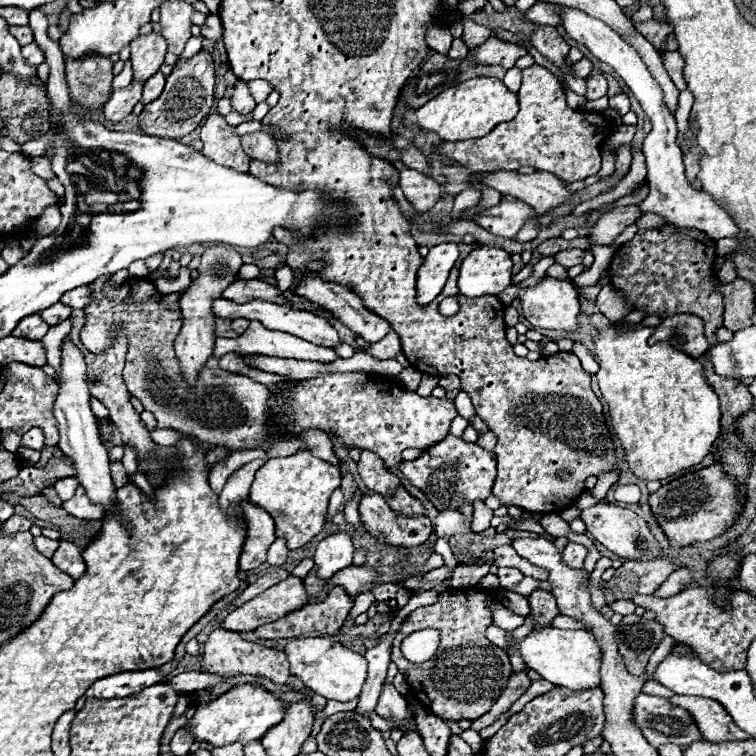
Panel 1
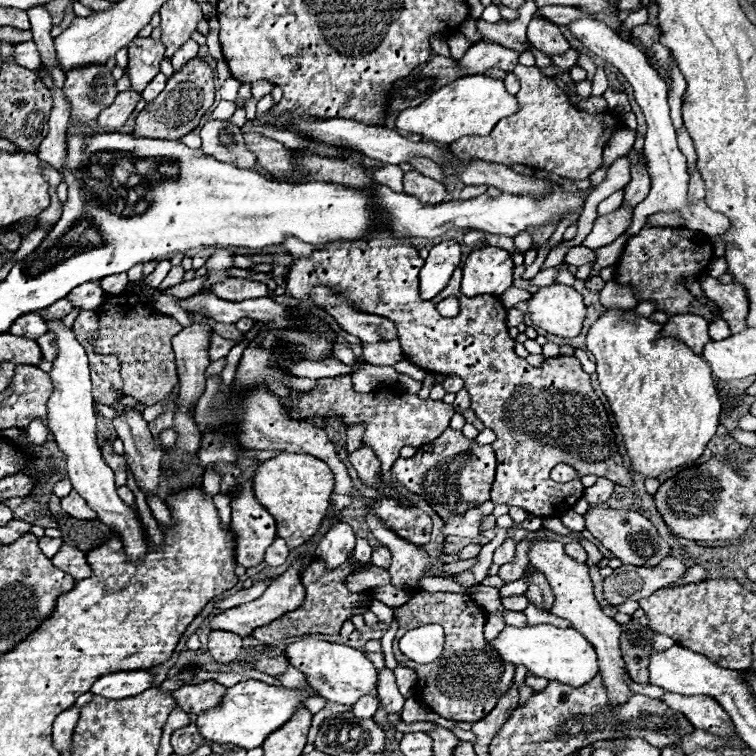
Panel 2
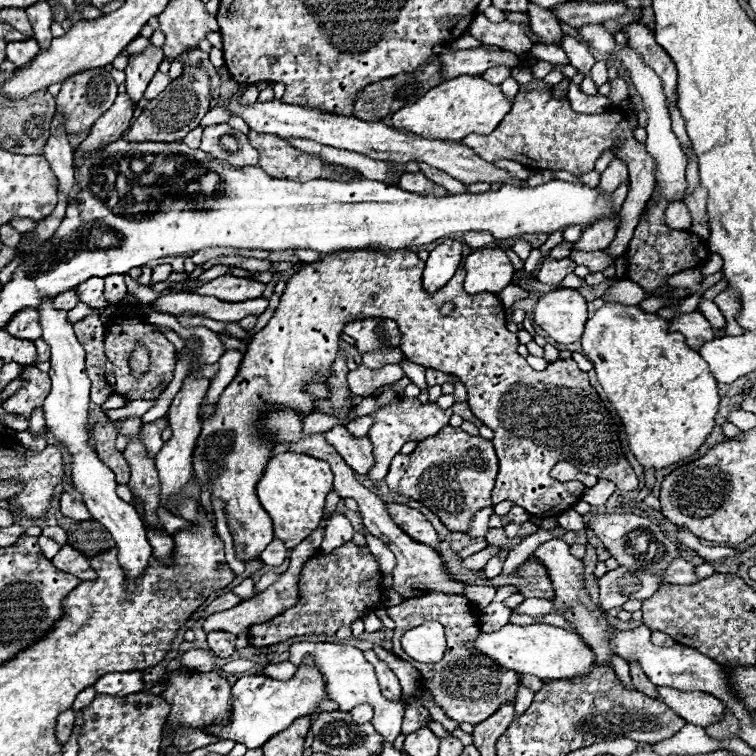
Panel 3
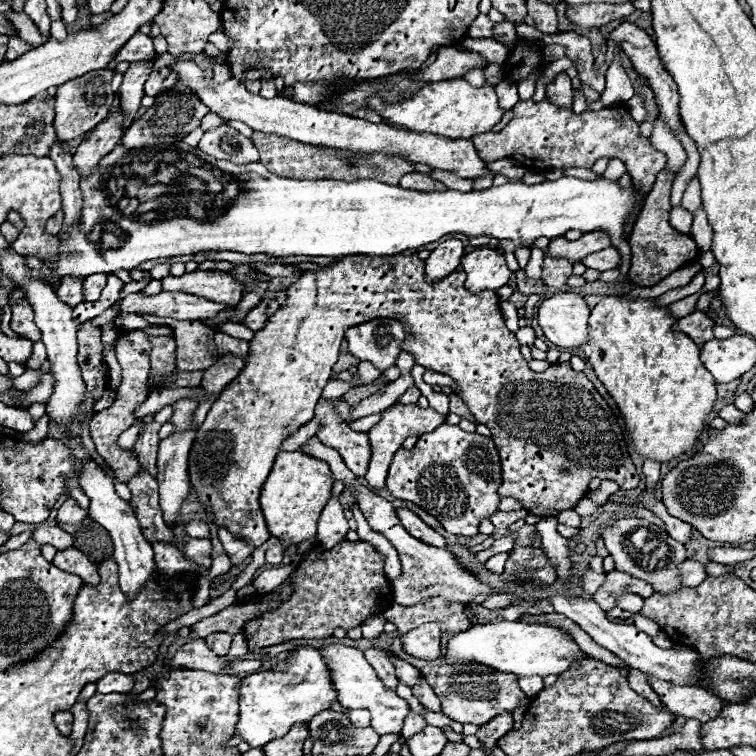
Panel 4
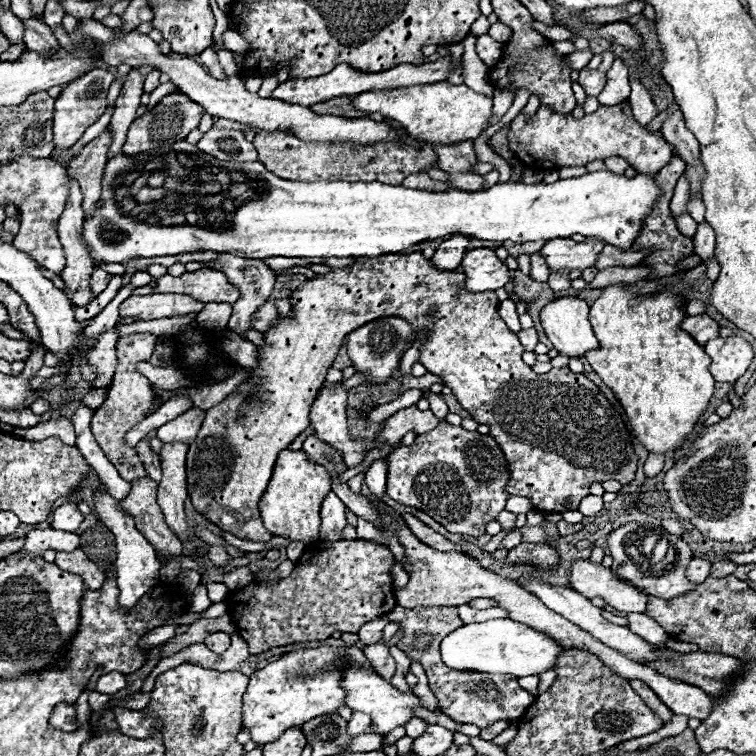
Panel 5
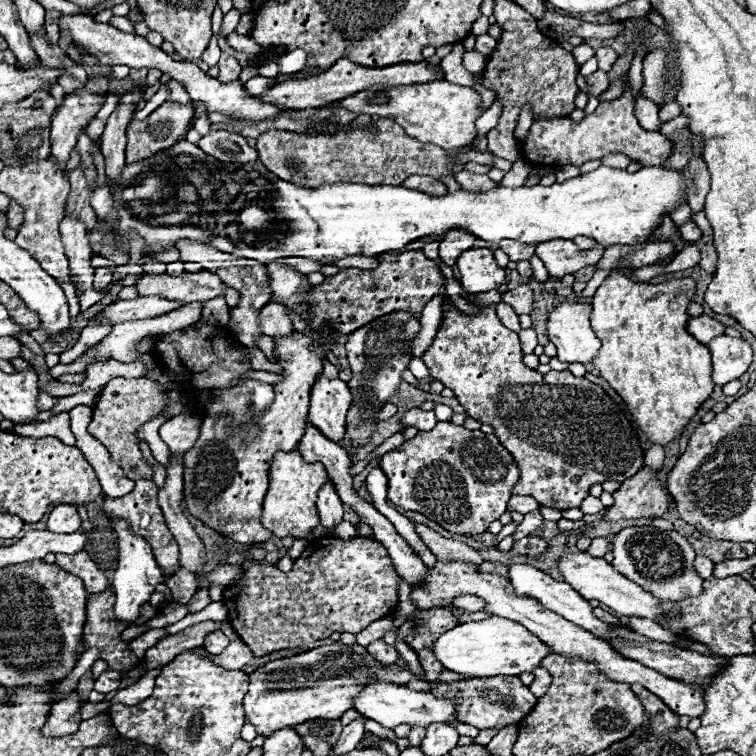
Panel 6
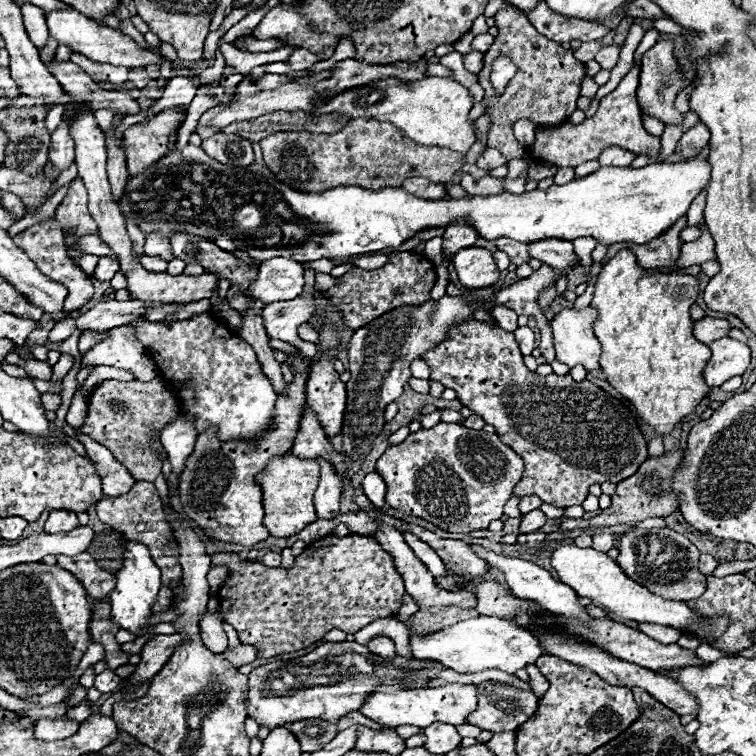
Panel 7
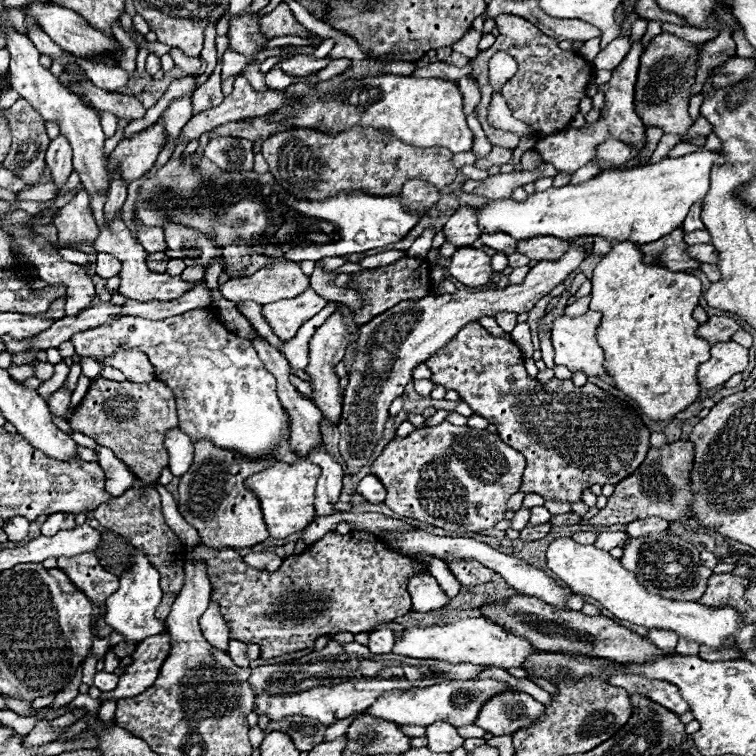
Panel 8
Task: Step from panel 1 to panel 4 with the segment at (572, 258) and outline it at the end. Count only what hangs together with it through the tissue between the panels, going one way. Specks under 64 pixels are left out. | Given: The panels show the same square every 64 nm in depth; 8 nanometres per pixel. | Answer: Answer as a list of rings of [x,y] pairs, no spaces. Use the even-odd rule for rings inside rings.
[[[610,246],[610,248],[604,248],[600,252],[594,252],[592,256],[586,256],[582,262],[588,268],[594,268],[594,270],[604,272],[604,270],[610,270],[610,268],[616,268],[618,266],[620,254],[618,254],[618,250],[614,246]]]

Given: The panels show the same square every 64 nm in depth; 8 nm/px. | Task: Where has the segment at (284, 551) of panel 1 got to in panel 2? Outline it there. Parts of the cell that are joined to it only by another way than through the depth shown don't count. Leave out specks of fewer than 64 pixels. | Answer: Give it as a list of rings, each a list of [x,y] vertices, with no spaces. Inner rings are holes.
[[[276,538],[276,540],[272,542],[272,546],[266,550],[264,562],[266,562],[268,566],[280,566],[280,564],[284,564],[286,558],[288,558],[288,546],[284,544],[284,540]]]

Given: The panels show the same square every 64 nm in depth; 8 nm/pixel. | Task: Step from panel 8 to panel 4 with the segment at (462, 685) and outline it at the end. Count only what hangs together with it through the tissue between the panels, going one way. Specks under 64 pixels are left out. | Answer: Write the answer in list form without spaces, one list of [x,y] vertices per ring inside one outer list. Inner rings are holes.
[[[342,644],[318,646],[318,650],[324,656],[324,662],[328,664],[328,670],[332,672],[332,688],[336,688],[336,692],[340,696],[338,702],[342,704],[342,708],[346,708],[346,710],[354,710],[354,708],[370,710],[372,712],[372,728],[378,734],[400,732],[400,728],[404,724],[404,718],[410,712],[408,702],[404,698],[396,696],[396,692],[384,688],[384,684],[376,676],[376,672],[372,670],[372,666],[364,660],[364,654],[358,648],[342,646]]]

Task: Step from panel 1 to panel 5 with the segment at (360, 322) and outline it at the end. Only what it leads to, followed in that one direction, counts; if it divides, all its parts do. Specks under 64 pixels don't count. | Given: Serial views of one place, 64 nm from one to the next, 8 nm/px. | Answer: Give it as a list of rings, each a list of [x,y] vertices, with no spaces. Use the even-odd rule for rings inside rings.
[[[378,318],[378,320],[372,320],[372,322],[352,330],[346,336],[346,340],[348,340],[348,344],[346,344],[348,356],[354,364],[354,368],[358,372],[370,372],[372,374],[370,384],[378,384],[378,382],[388,382],[390,374],[394,370],[398,370],[402,354],[410,348],[410,342],[414,340],[414,330],[402,318]]]

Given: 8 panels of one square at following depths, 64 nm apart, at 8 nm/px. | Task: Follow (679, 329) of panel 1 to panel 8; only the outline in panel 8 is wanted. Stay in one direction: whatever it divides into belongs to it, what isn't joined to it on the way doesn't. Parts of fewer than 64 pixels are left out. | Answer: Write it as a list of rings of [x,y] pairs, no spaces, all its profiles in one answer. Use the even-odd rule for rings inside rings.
[[[710,316],[704,324],[698,326],[698,336],[704,338],[708,344],[718,344],[718,342],[728,342],[736,330],[742,326],[734,322],[732,318],[726,316]]]

